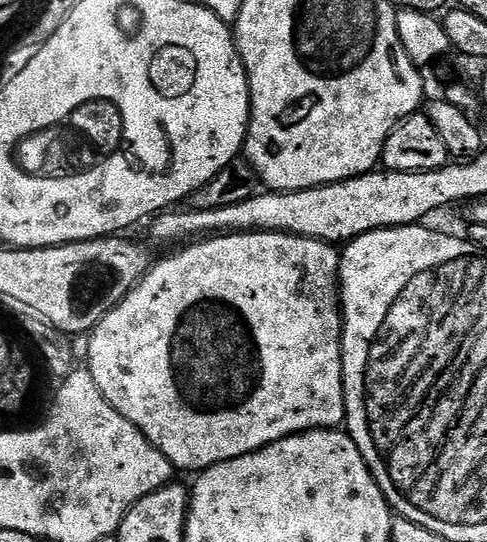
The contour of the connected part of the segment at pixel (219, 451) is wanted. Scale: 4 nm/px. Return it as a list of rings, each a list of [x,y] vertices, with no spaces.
[[[253,231],[237,234],[214,234],[209,238],[199,239],[191,244],[194,244],[191,248],[186,248],[183,252],[178,252],[175,256],[160,261],[159,264],[157,261],[150,271],[138,281],[138,285],[94,327],[93,332],[89,333],[90,349],[87,350],[86,356],[90,359],[88,367],[92,378],[96,378],[96,386],[100,386],[100,394],[104,394],[104,398],[108,398],[111,406],[120,414],[124,414],[124,418],[128,418],[128,422],[132,422],[132,426],[140,429],[144,438],[148,438],[148,442],[152,446],[156,446],[156,450],[160,450],[160,454],[164,454],[175,469],[182,471],[183,468],[186,472],[194,472],[193,474],[201,473],[214,464],[223,464],[225,460],[235,460],[241,456],[247,456],[250,452],[258,452],[262,448],[267,448],[269,444],[284,439],[285,436],[297,436],[300,432],[308,432],[316,428],[338,428],[346,419],[346,399],[344,398],[344,382],[342,381],[342,309],[340,307],[339,249],[335,245],[327,244],[324,240],[313,240],[307,236],[291,236],[289,232]]]

